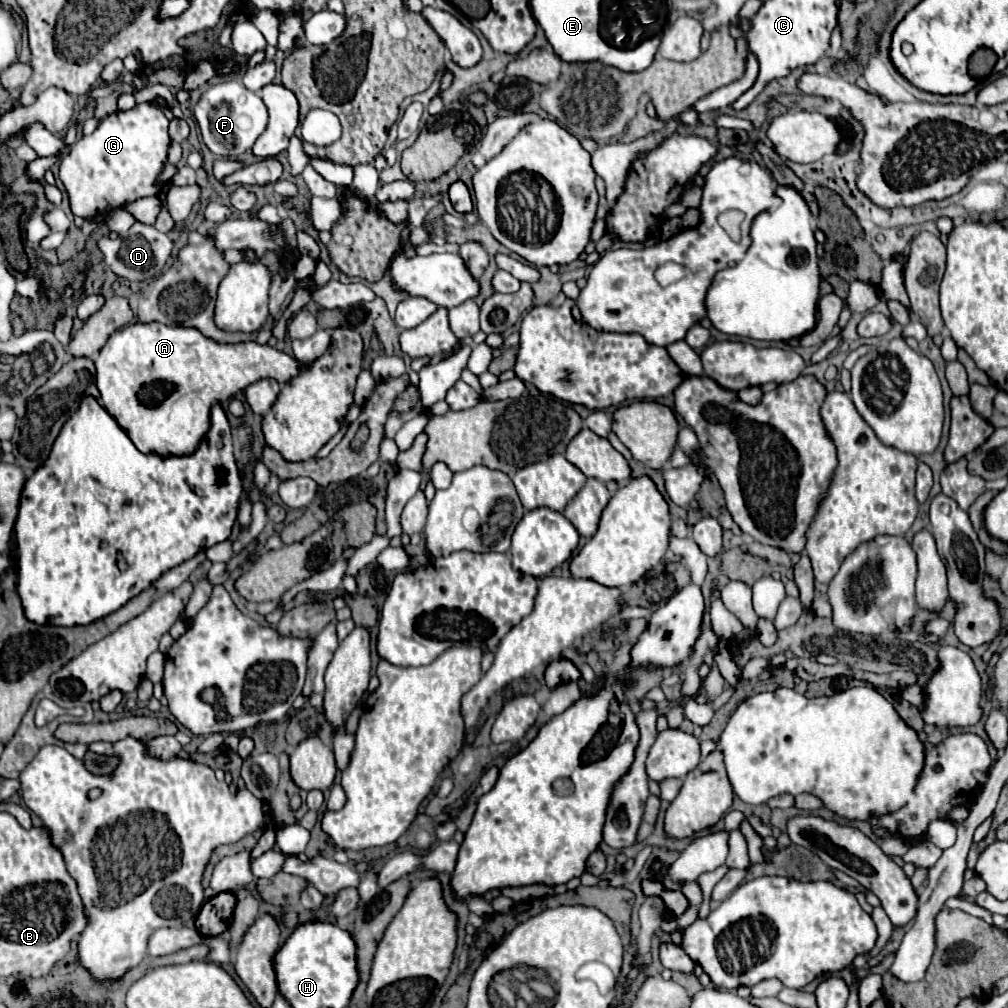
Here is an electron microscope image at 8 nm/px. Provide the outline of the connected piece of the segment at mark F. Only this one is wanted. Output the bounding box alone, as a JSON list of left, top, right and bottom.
[194,81,268,157]

